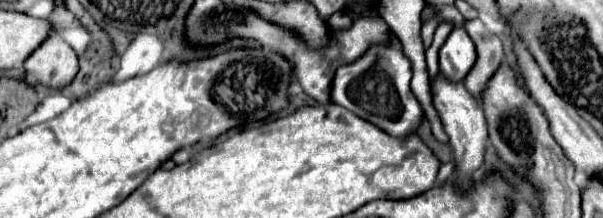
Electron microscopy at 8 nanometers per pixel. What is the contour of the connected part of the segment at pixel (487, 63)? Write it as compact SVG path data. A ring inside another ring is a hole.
M481 19L467 21L465 31L469 33L469 37L477 47L477 63L471 69L471 73L465 77L463 85L479 101L479 97L483 97L483 89L487 89L487 81L491 79L491 75L495 75L495 69L499 69L501 65L503 43L497 35L485 29Z

